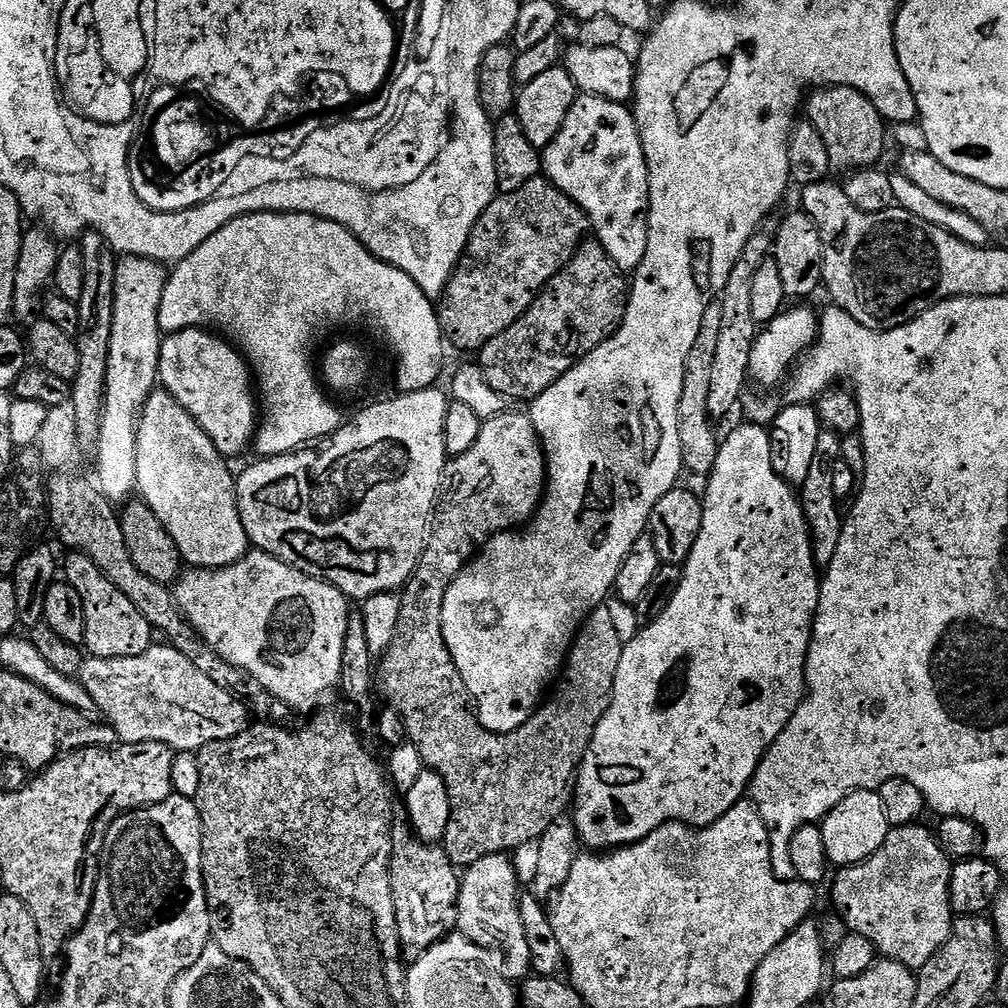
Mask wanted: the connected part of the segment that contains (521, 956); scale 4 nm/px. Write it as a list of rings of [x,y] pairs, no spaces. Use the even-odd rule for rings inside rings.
[[[504,854],[487,856],[467,865],[460,881],[456,923],[459,935],[499,954],[502,957],[504,976],[513,982],[523,981],[532,972],[530,942],[526,936],[526,926],[522,922],[520,909],[521,895],[522,885],[513,861]]]

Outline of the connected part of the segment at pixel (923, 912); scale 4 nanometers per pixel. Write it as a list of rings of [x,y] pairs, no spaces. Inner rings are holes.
[[[917,822],[915,824],[907,824],[901,828],[889,827],[888,837],[886,842],[882,842],[882,846],[878,851],[868,860],[863,860],[860,864],[855,864],[849,868],[841,868],[835,873],[834,879],[831,881],[832,884],[832,904],[834,907],[835,915],[840,916],[846,922],[849,932],[857,932],[862,934],[862,938],[866,938],[876,947],[877,953],[883,959],[893,960],[899,964],[904,964],[906,967],[919,970],[926,966],[926,962],[930,962],[930,958],[934,958],[940,953],[944,943],[950,938],[952,933],[952,926],[954,923],[954,913],[952,911],[952,898],[950,892],[950,882],[952,878],[952,866],[953,861],[940,849],[940,842],[936,839],[936,833],[931,827],[923,828],[923,823]]]

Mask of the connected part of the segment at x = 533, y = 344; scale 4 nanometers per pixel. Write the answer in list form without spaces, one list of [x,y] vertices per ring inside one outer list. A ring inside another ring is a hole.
[[[595,238],[585,239],[584,243],[574,254],[574,258],[570,258],[570,262],[566,265],[556,277],[544,287],[543,292],[536,297],[536,301],[526,310],[526,314],[522,314],[522,318],[518,318],[518,322],[514,322],[506,330],[502,330],[502,334],[498,334],[498,338],[494,338],[485,348],[480,349],[478,353],[478,365],[484,372],[486,382],[498,392],[498,394],[507,397],[509,401],[525,400],[531,402],[536,397],[541,396],[550,386],[554,386],[554,382],[558,382],[558,378],[562,378],[574,367],[582,358],[586,358],[594,349],[602,342],[606,342],[613,334],[620,329],[620,324],[624,320],[624,315],[628,309],[628,294],[630,291],[629,281],[626,279],[625,273],[616,267],[616,263],[610,258],[610,254],[606,254],[606,250],[600,245],[599,240]]]

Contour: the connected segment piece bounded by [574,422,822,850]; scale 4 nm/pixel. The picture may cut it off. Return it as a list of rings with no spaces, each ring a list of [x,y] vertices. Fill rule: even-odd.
[[[744,422],[741,428],[736,428],[728,437],[723,437],[720,453],[714,462],[714,470],[707,477],[706,483],[708,483],[708,489],[702,492],[704,502],[702,530],[698,534],[698,542],[694,542],[694,550],[690,554],[690,558],[682,565],[684,580],[680,583],[680,595],[674,598],[674,602],[670,602],[669,608],[666,609],[666,614],[662,614],[662,618],[658,618],[658,622],[641,627],[638,635],[628,644],[625,644],[622,650],[622,662],[618,662],[618,674],[614,678],[612,704],[608,708],[608,713],[598,722],[596,733],[594,734],[593,740],[590,742],[588,753],[580,767],[580,779],[576,782],[576,794],[574,797],[574,813],[576,812],[576,816],[574,815],[574,823],[579,839],[581,841],[585,840],[585,842],[588,843],[587,847],[592,850],[615,850],[629,844],[637,844],[640,840],[645,840],[651,832],[662,827],[663,824],[687,824],[689,828],[705,828],[714,822],[718,822],[718,818],[725,816],[738,801],[745,799],[754,774],[758,770],[762,758],[768,752],[768,747],[778,738],[778,734],[782,734],[786,730],[790,718],[796,713],[798,706],[802,703],[806,695],[808,647],[812,645],[812,624],[816,621],[816,611],[820,605],[822,576],[818,571],[818,565],[812,553],[812,535],[808,532],[808,523],[804,517],[804,507],[800,504],[799,495],[794,491],[793,485],[788,484],[774,470],[774,462],[772,461],[772,437],[769,429],[751,422]]]

